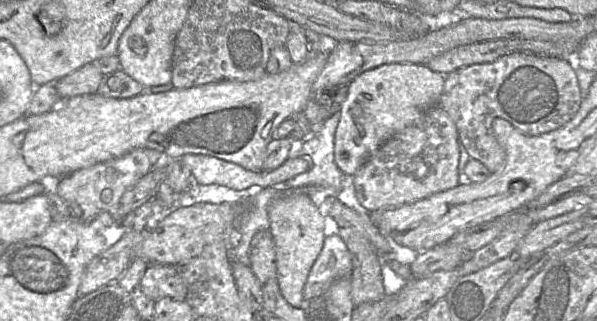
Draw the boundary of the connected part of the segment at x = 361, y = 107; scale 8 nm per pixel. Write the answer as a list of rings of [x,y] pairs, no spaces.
[[[390,63],[367,70],[354,78],[340,105],[340,121],[334,139],[334,160],[345,177],[353,177],[376,150],[393,135],[417,121],[427,110],[439,105],[446,76],[426,64]]]

